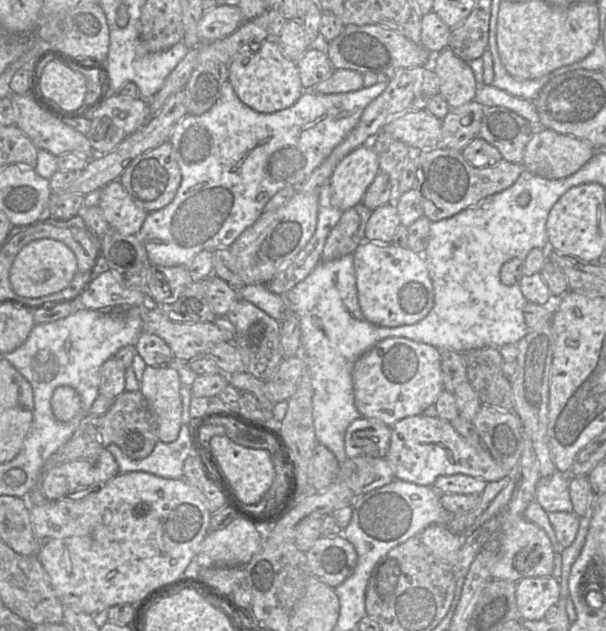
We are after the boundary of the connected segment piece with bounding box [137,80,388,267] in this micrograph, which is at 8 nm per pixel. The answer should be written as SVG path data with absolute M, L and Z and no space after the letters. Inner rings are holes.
M388 80L378 82L371 87L358 91L337 94L320 94L313 89L305 90L301 97L290 107L274 112L260 113L244 104L234 92L231 83L223 83L220 95L210 110L201 115L187 115L173 128L169 142L173 155L181 171L181 183L174 199L162 209L147 214L145 221L137 233L139 240L144 244L151 265L172 267L177 265L188 266L194 257L202 250L229 249L234 241L250 226L252 226L263 213L263 209L270 198L287 186L300 186L311 173L330 155L359 122L364 109L376 99L388 86Z

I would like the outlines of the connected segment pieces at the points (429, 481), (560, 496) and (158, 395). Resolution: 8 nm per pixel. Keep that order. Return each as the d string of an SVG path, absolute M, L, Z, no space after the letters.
M424 414L405 417L391 427L390 445L384 457L396 479L423 486L433 486L438 476L465 474L492 482L507 476L487 448L474 447L444 419Z
M555 471L549 477L540 477L536 489L535 500L546 512L573 512L569 494L569 476Z
M174 364L145 368L141 393L149 404L157 423L159 440L172 443L182 426L182 383Z

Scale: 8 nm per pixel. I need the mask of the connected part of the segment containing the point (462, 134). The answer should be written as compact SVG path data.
M473 100L451 109L442 119L442 136L437 147L462 151L470 141L478 137L484 108Z

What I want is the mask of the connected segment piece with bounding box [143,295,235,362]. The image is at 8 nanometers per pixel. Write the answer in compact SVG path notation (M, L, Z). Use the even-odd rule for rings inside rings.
M148 295L143 304L147 308L145 320L143 320L144 331L162 338L171 348L175 361L189 362L204 354L214 345L221 342L233 342L235 338L233 333L219 328L213 322L173 322L157 307L157 303Z

